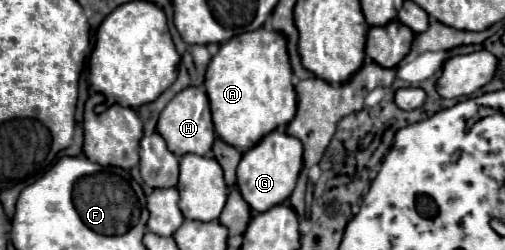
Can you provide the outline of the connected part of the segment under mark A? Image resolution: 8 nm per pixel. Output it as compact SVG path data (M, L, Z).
M258 28L220 44L218 54L208 64L204 86L210 98L216 134L242 150L256 146L264 134L282 130L296 114L292 66L282 32Z

